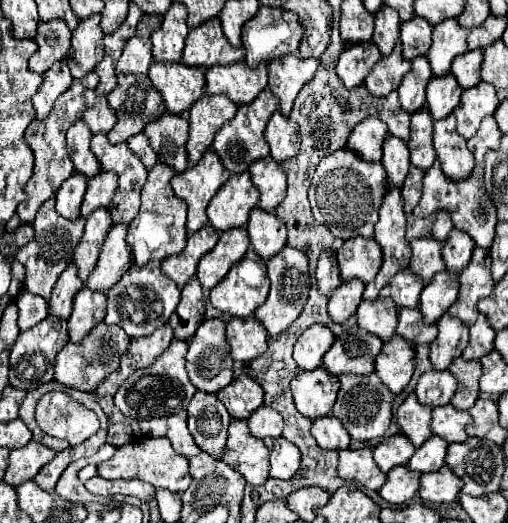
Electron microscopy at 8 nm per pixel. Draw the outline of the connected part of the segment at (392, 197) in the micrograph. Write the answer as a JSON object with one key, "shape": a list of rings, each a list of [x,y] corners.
{"shape":[[[386,184],[386,198],[382,202],[380,220],[376,222],[376,234],[374,234],[374,240],[378,240],[378,244],[384,250],[384,262],[374,282],[366,284],[364,290],[366,300],[374,300],[398,270],[408,268],[412,250],[404,236],[404,230],[406,230],[406,216],[400,188],[390,188]]]}

